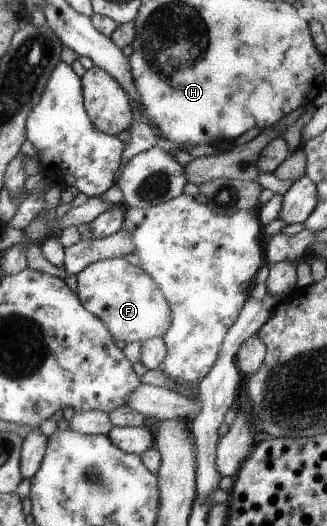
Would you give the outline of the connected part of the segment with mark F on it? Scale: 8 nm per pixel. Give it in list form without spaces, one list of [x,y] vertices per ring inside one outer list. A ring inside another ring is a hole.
[[[123,257],[98,260],[84,266],[76,274],[75,296],[89,314],[103,322],[113,340],[131,343],[151,337],[162,338],[173,322],[173,309],[151,276]]]

